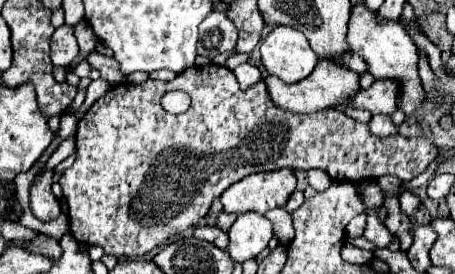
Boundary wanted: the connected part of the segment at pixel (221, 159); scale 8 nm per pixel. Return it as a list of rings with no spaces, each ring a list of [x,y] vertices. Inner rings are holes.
[[[206,64],[184,70],[172,82],[124,82],[100,96],[78,122],[76,162],[60,176],[60,182],[68,202],[70,234],[74,240],[86,246],[102,246],[106,254],[118,258],[138,258],[156,246],[168,244],[172,234],[180,234],[194,226],[208,214],[212,200],[220,198],[228,186],[248,174],[278,168],[318,168],[338,182],[376,180],[384,174],[408,182],[424,172],[436,156],[438,148],[424,138],[404,138],[400,134],[378,138],[368,130],[368,124],[348,118],[338,108],[326,108],[312,114],[286,112],[270,102],[264,82],[256,82],[248,90],[242,90],[232,70],[218,64]],[[168,90],[182,90],[192,98],[192,104],[184,114],[168,114],[160,106],[160,98]]]

